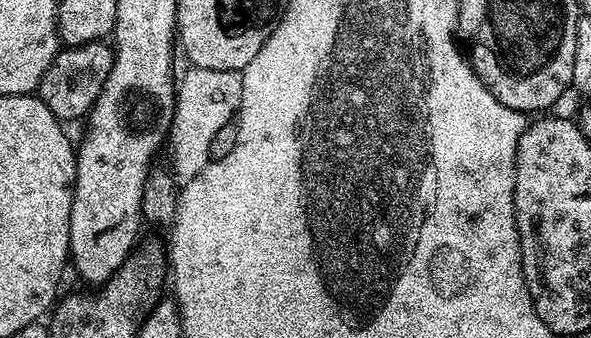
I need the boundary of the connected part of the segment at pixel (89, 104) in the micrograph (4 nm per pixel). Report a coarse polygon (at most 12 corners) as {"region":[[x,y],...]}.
{"region":[[107,43],[65,47],[38,95],[61,122],[87,117],[110,78]]}

